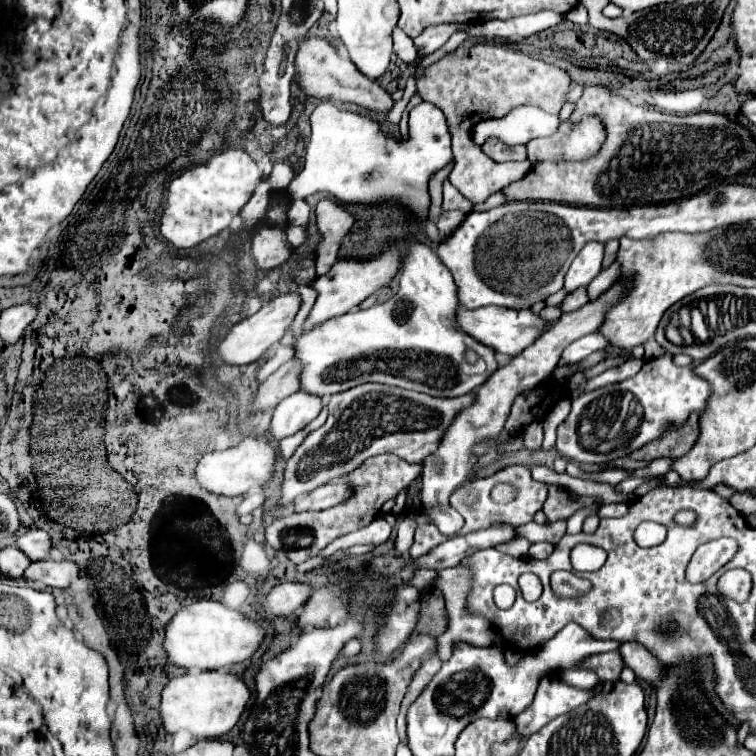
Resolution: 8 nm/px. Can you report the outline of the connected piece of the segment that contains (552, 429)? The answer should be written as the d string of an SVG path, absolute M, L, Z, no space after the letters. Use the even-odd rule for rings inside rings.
M563 398L559 400L553 410L549 410L545 422L543 422L543 428L545 428L545 440L543 440L543 450L551 450L555 446L555 438L557 438L557 426L569 416L571 412L571 400L569 398Z

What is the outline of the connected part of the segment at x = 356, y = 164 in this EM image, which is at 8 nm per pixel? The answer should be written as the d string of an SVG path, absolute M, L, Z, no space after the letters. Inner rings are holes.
M329 100L319 102L311 114L311 128L313 132L305 148L303 170L287 188L291 198L307 198L311 194L325 192L339 204L373 206L391 200L411 212L417 224L427 222L431 204L429 180L437 170L453 162L451 134L441 108L431 102L417 104L409 114L407 140L385 132L379 120L339 110ZM369 196L379 200L369 204Z

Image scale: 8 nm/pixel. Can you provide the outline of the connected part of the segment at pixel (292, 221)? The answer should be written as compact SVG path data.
M293 200L287 210L287 224L289 226L309 226L311 224L311 210L307 210L305 200Z

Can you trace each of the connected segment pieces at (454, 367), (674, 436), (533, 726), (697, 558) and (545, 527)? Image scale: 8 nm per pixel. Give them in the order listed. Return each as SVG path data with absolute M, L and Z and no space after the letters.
M419 242L413 244L409 256L403 258L399 280L399 292L392 299L367 310L355 310L339 318L331 318L321 326L303 332L295 340L295 358L299 358L303 364L303 390L319 396L331 396L365 382L381 382L439 398L455 398L469 394L487 382L487 378L499 368L495 350L477 342L473 336L459 332L455 322L459 306L457 284L451 272L439 262L437 254L429 246L423 246Z
M691 414L691 418L685 422L681 430L673 430L671 434L659 438L659 442L651 442L643 450L631 452L629 456L634 461L663 458L663 456L679 458L679 456L685 456L695 446L697 438L699 438L699 416Z
M543 674L537 686L535 700L529 708L525 708L517 718L517 732L527 740L531 734L539 732L545 724L549 724L553 718L571 712L573 708L585 704L596 695L596 690L581 690L575 686L569 686L559 676Z
M729 538L713 540L699 546L687 568L687 578L691 582L707 580L711 574L715 574L723 564L727 564L735 556L735 550L737 550L735 540Z
M557 520L553 524L537 524L537 522L529 522L525 526L517 528L519 536L527 538L529 542L549 542L549 544L557 544L563 534L565 534L565 520Z

